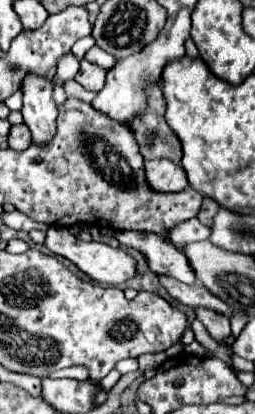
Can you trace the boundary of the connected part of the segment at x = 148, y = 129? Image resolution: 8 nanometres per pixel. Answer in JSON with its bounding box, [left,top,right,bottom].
[132,86,182,164]

